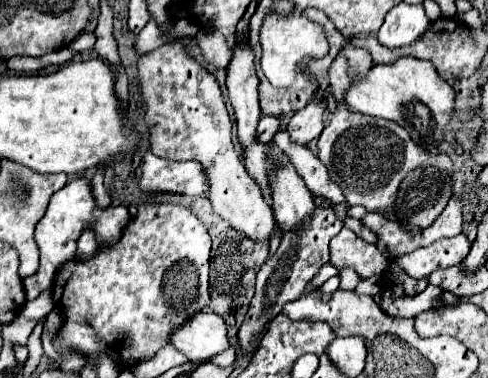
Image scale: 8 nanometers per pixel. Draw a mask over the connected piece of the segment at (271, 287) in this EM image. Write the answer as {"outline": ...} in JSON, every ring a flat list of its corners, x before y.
{"outline":[[317,207,313,211,313,221,309,223,309,227,305,227,305,229,299,227,299,229,283,235,275,257,267,259,257,273,255,295,251,299,249,311,239,329,239,335,237,335,243,355,251,355,255,351,269,321,273,317,277,317,289,301,297,299,305,291,305,287,313,279,313,275,321,269,321,265,329,261,329,241,341,231,341,227,343,227,343,221,339,221,331,209]]}

